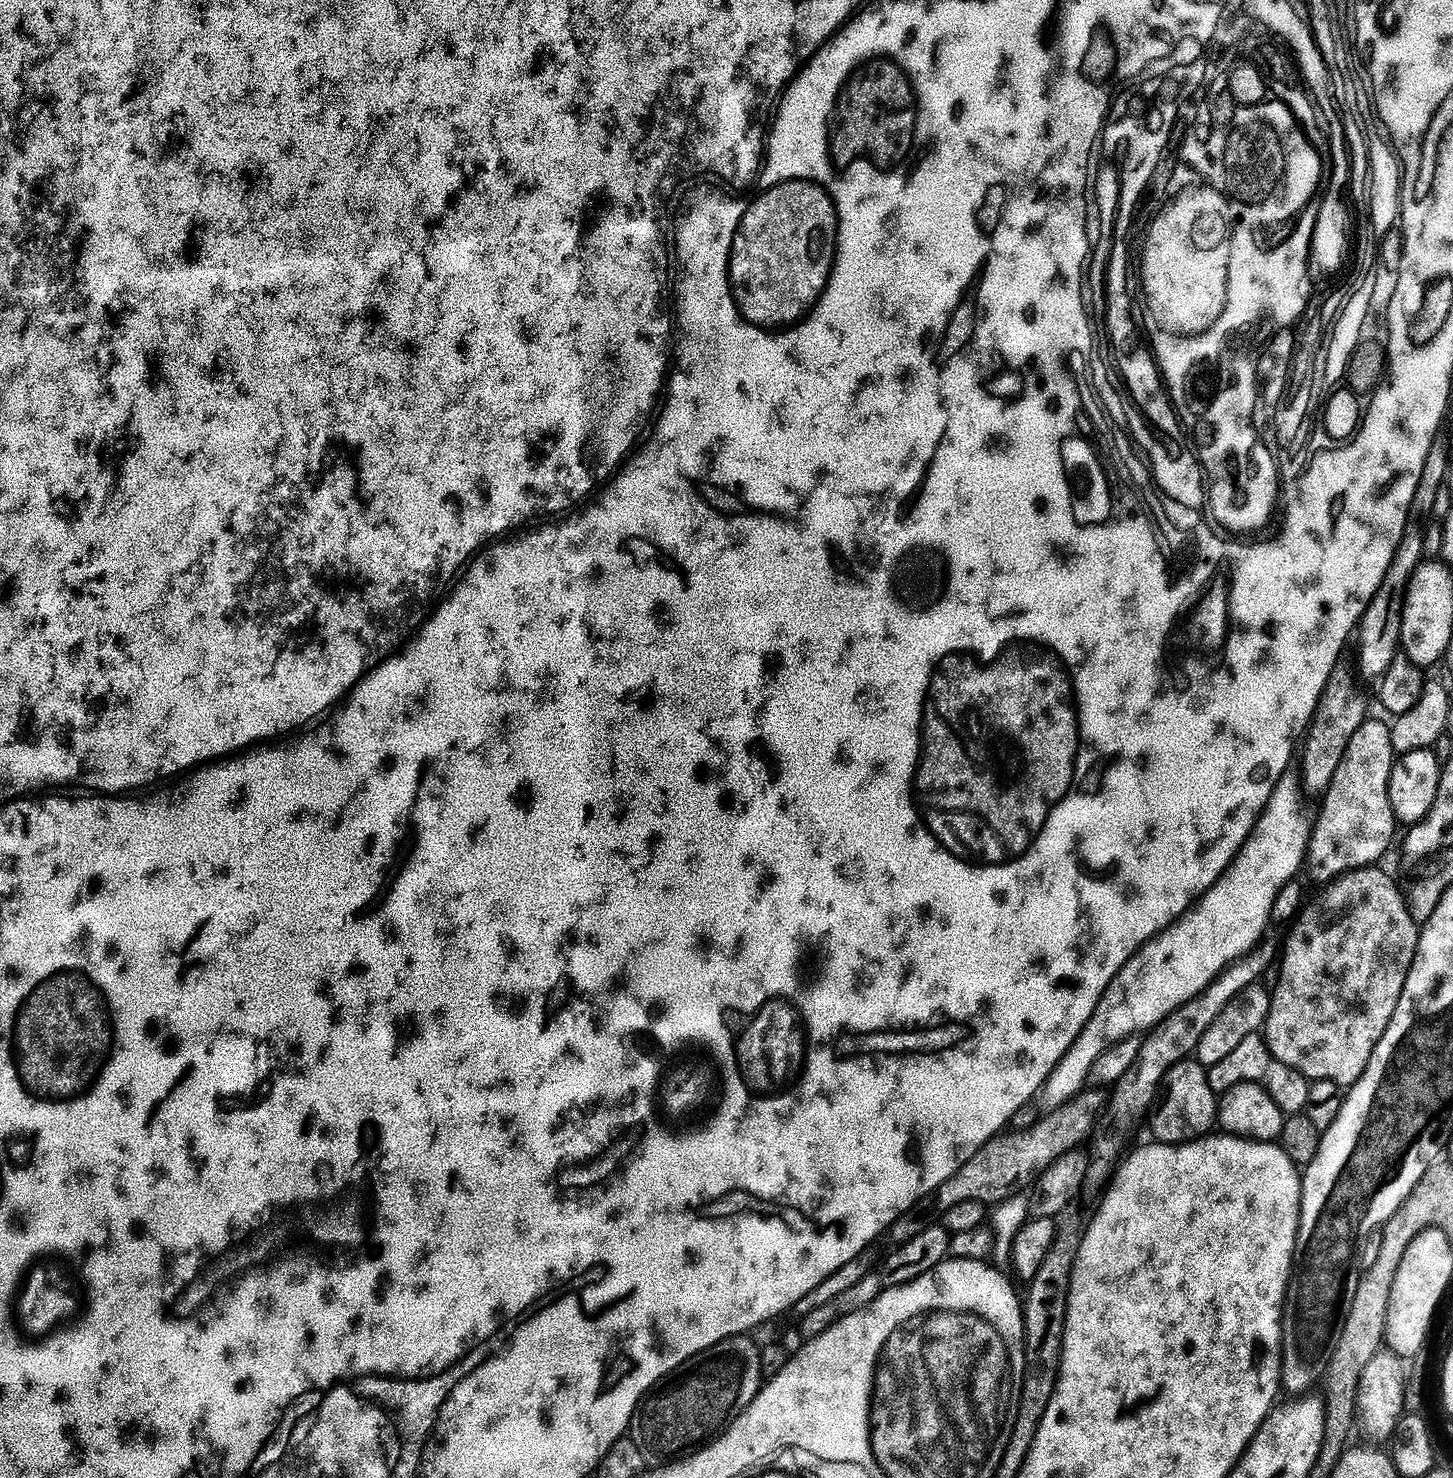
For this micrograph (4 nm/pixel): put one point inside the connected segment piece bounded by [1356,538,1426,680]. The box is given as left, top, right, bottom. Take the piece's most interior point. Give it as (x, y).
(1379, 630)

